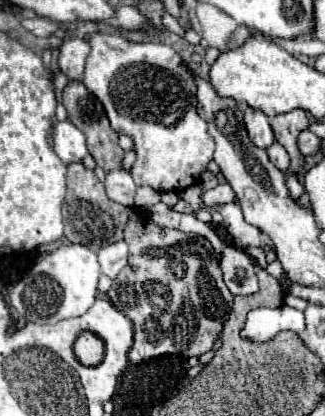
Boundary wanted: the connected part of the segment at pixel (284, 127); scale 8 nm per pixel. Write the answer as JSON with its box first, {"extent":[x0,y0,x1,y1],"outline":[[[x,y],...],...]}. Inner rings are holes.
{"extent":[269,109,309,199],"outline":[[[297,109],[291,113],[283,113],[283,115],[275,115],[269,119],[271,129],[275,133],[275,141],[281,143],[285,147],[285,151],[291,157],[291,175],[287,177],[287,187],[293,199],[299,199],[301,193],[305,191],[301,181],[299,181],[299,171],[305,167],[305,157],[301,155],[299,147],[297,147],[297,135],[305,129],[309,129],[309,117],[305,111]]]}

